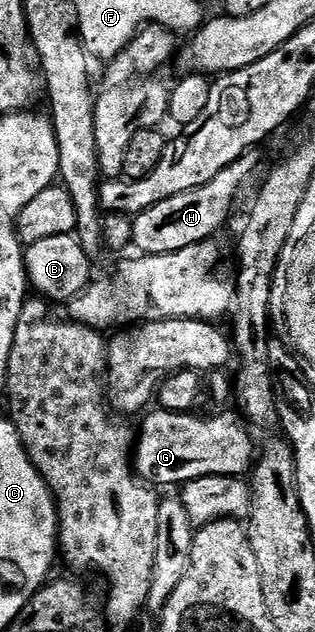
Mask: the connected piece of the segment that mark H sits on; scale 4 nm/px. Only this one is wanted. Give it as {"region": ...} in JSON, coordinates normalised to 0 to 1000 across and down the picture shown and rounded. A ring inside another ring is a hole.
{"region":[[[803,241],[778,242],[759,253],[708,266],[695,278],[657,285],[657,291],[606,297],[594,304],[568,304],[568,310],[543,310],[432,340],[422,345],[419,388],[435,388],[448,402],[527,402],[606,392],[606,386],[667,381],[679,375],[676,369],[724,348],[752,305],[800,278],[803,267],[816,263],[810,245]]]}

